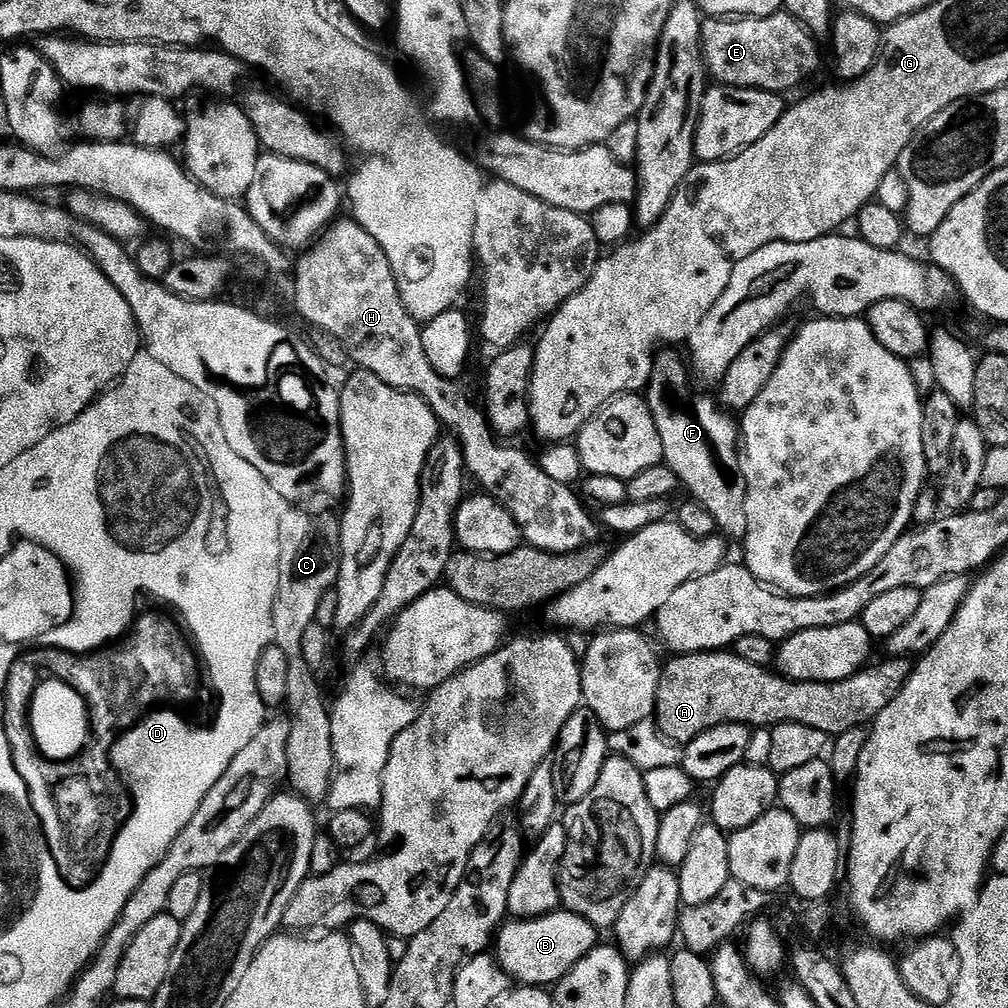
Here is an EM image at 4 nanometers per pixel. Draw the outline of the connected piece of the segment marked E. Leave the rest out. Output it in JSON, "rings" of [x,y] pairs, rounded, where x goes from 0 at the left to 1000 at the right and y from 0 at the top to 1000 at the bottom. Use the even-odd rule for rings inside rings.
{"rings":[[[779,10],[749,18],[702,18],[694,26],[694,54],[702,74],[719,87],[751,87],[757,91],[782,93],[785,87],[798,83],[809,73],[813,63],[811,39],[801,32]]]}

